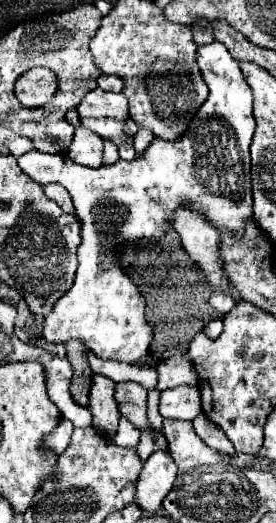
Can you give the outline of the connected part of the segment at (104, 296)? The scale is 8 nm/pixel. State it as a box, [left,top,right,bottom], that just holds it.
[18,42,254,362]

